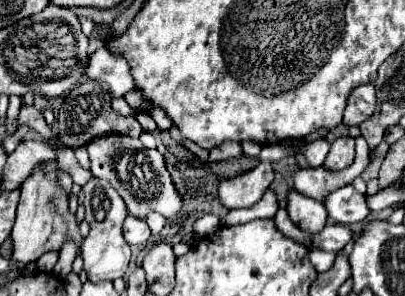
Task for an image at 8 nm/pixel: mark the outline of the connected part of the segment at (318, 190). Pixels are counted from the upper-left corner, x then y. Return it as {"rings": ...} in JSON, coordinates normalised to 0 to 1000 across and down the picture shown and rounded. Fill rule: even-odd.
{"rings":[[[886,459],[881,466],[881,534],[862,568],[852,568],[842,581],[807,581],[802,561],[728,574],[719,588],[723,635],[773,676],[798,676],[827,635],[867,622],[872,601],[881,601],[906,568],[911,520],[916,520],[916,500],[911,500],[906,473],[896,459]]]}

